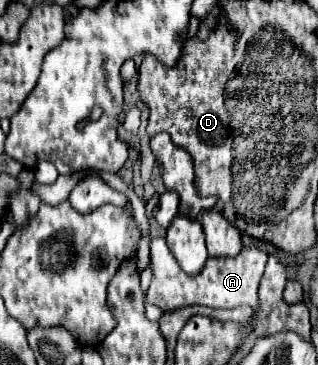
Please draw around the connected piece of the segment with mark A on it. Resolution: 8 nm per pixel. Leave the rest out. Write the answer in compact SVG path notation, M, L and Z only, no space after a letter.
M164 238L152 240L150 244L152 254L150 254L150 262L152 262L152 270L154 270L154 278L152 284L146 292L146 302L162 308L162 310L178 310L184 306L210 306L210 308L236 308L236 306L250 306L253 309L253 319L255 320L260 312L258 298L258 282L262 278L262 270L266 266L268 260L268 252L254 248L254 246L246 246L242 248L242 252L234 258L208 258L204 270L196 276L188 276L186 272L182 272L182 268L176 264L174 256L170 254Z

